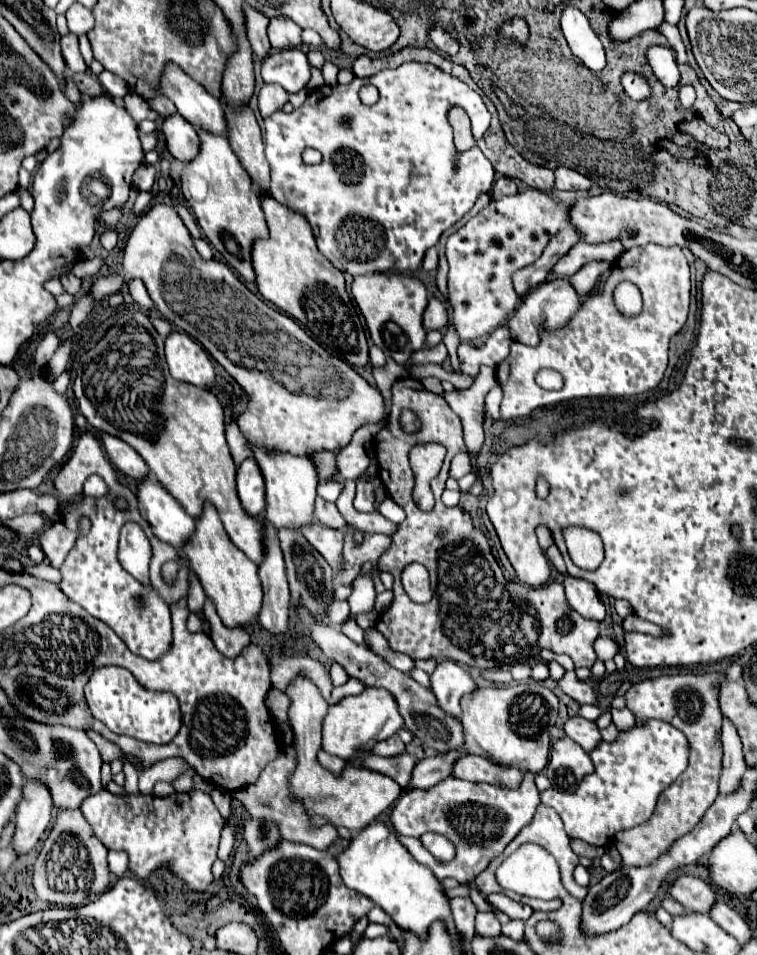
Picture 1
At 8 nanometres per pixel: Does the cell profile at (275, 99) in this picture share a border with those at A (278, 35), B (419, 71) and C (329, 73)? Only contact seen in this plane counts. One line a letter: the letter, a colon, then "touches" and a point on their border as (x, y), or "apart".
A: apart
B: touches (272, 112)
C: apart

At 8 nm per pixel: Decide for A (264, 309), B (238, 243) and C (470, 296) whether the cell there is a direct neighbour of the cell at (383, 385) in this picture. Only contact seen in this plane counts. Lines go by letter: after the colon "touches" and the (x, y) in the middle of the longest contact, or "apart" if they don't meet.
A: touches (383, 399)
B: apart
C: apart

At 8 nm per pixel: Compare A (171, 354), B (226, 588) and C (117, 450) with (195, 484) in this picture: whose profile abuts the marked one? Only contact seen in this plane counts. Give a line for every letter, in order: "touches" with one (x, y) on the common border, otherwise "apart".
A: touches (172, 376)
B: touches (225, 531)
C: touches (130, 447)

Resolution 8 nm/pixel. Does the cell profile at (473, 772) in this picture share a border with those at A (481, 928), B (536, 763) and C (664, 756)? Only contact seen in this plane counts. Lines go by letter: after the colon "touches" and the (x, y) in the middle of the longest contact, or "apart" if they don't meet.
A: apart
B: touches (505, 765)
C: apart

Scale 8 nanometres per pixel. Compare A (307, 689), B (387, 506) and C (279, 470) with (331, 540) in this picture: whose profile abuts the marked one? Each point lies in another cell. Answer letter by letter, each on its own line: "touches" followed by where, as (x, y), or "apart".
A: apart
B: apart
C: touches (308, 525)

